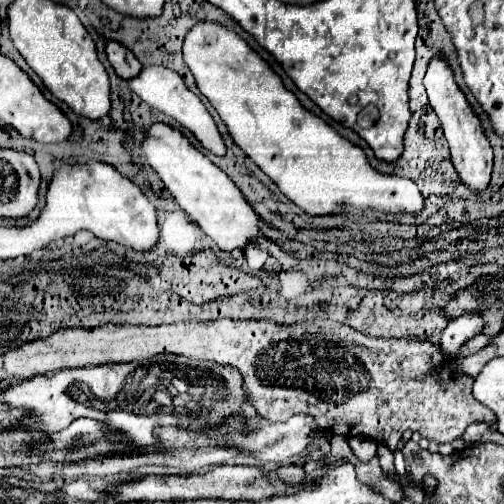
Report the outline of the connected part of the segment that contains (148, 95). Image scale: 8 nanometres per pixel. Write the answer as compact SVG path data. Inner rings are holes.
M147 66L147 68L143 68L143 72L135 80L129 80L129 86L151 108L155 108L155 110L171 116L183 128L187 128L199 140L199 144L205 150L209 150L209 152L213 152L217 156L225 156L225 142L223 142L223 138L221 138L215 122L213 122L213 116L207 112L207 108L199 100L199 96L193 94L185 86L185 82L181 80L181 76L177 72L173 72L169 68L161 68L161 66Z

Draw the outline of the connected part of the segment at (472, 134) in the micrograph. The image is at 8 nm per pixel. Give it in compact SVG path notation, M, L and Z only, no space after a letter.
M435 56L435 60L431 60L431 64L427 68L425 88L427 88L429 104L443 124L443 132L445 132L445 138L451 148L451 162L459 174L459 180L477 194L485 192L491 182L491 168L493 168L491 144L489 144L487 136L483 134L479 116L471 110L465 94L455 84L451 68L447 68L447 64L443 64L443 60L439 60L439 56Z

